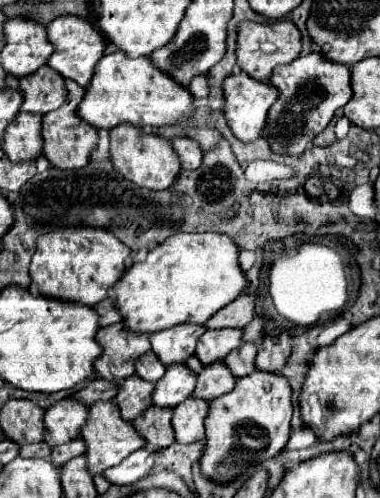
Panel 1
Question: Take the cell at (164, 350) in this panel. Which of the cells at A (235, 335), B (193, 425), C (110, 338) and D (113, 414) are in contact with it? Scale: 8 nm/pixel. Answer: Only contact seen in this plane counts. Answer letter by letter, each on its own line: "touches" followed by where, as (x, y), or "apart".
A: touches (198, 341)
B: apart
C: touches (149, 342)
D: apart

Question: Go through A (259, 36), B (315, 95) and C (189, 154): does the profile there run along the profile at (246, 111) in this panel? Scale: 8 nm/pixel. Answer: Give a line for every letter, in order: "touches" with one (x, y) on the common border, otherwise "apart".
A: touches (252, 76)
B: touches (272, 106)
C: apart

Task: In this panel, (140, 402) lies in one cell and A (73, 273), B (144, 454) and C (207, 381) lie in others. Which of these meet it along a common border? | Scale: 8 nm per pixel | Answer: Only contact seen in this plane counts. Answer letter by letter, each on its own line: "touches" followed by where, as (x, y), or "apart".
A: apart
B: apart
C: apart

